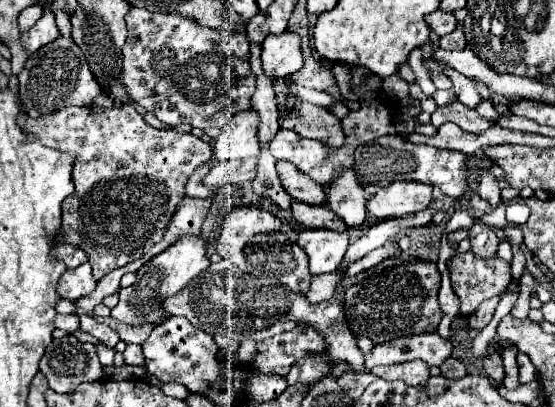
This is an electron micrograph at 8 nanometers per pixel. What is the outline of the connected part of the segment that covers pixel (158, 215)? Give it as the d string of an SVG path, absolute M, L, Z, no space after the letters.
M69 106L41 120L19 116L19 124L49 148L67 150L75 156L75 192L63 202L63 228L57 242L81 246L89 254L95 280L137 260L163 238L177 204L185 196L189 176L213 156L211 146L201 138L157 130L133 106Z

